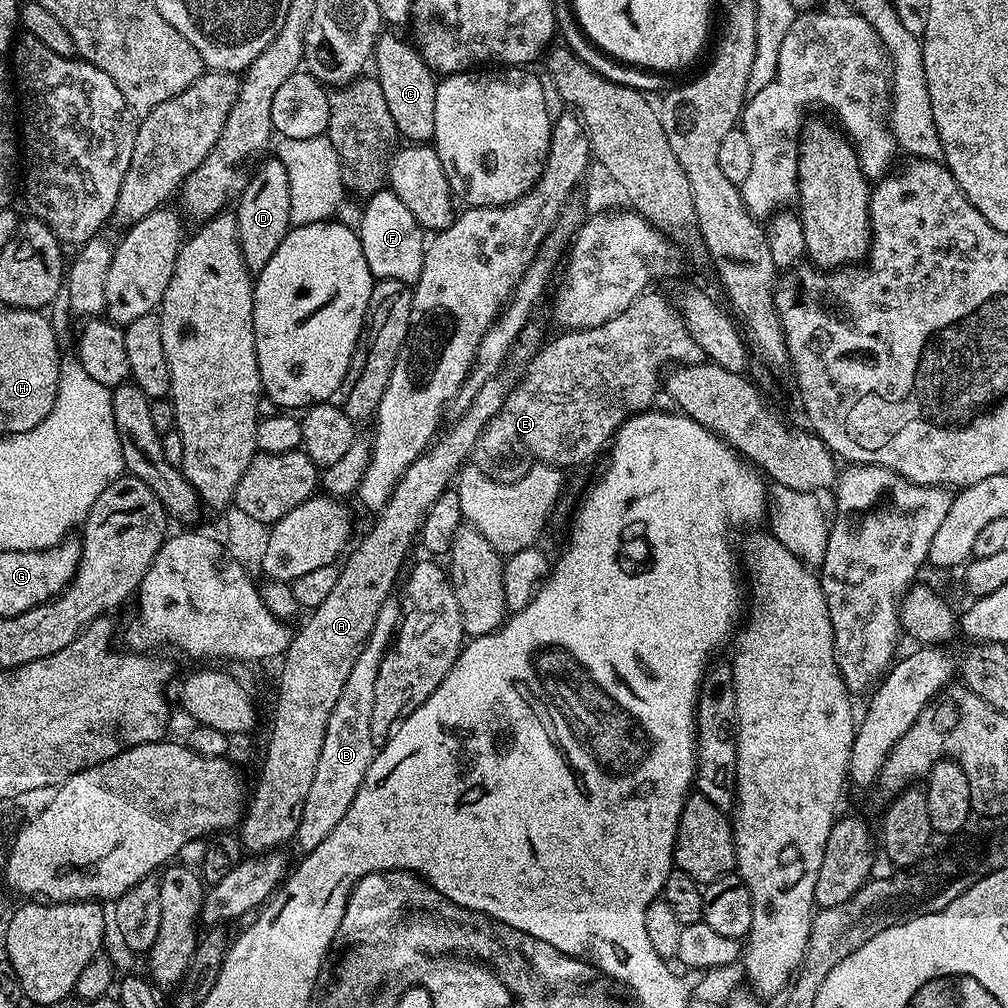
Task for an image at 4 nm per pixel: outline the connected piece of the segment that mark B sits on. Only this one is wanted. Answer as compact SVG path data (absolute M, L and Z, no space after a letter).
M389 598L382 610L378 610L374 630L362 654L358 654L358 662L354 662L346 678L346 686L342 686L342 694L338 694L338 702L330 713L330 722L326 722L326 738L322 741L322 755L318 757L314 786L310 786L310 794L306 794L302 822L298 822L294 837L294 844L301 848L301 853L312 852L318 842L330 838L330 830L342 822L346 810L350 810L350 802L354 802L354 794L358 794L358 786L362 786L362 778L366 778L366 770L370 770L370 762L378 751L370 734L370 714L374 714L374 682L378 682L382 658L395 637L399 623L400 601Z

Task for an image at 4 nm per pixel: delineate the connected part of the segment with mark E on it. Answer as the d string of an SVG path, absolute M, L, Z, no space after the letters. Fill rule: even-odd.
M655 290L638 297L630 306L626 306L626 310L622 310L617 316L610 318L610 322L602 322L602 326L581 328L579 330L564 330L559 334L561 336L556 336L553 340L551 337L551 339L541 347L540 351L528 361L526 367L523 369L522 375L519 377L516 387L513 388L512 393L506 398L502 410L498 410L498 414L494 414L494 418L490 418L486 430L476 442L476 451L474 453L475 467L483 470L490 478L505 482L517 480L527 474L529 468L535 463L551 464L552 467L561 470L569 470L568 468L574 467L575 464L586 463L591 456L596 456L600 451L602 451L601 453L605 451L610 438L616 435L616 431L624 425L628 417L637 416L640 412L647 412L655 405L652 403L656 400L656 391L659 393L662 388L662 376L659 376L660 371L663 373L671 364L676 366L698 364L705 359L702 346L698 346L698 342L694 342L690 330L684 325L684 319L680 317L679 307L677 307L673 301L671 304L666 297L659 296Z

